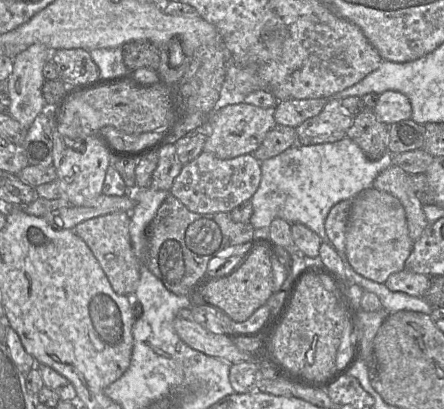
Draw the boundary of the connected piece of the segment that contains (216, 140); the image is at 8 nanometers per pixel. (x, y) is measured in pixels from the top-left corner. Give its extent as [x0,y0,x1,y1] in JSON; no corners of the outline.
[203,103,277,159]

